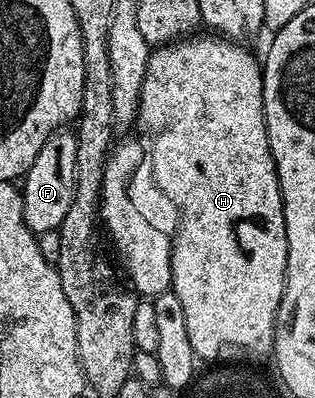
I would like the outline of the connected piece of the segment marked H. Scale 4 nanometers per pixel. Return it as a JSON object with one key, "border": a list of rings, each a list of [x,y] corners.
{"border":[[[192,34],[182,40],[176,40],[173,44],[164,44],[156,47],[151,53],[147,69],[145,70],[145,82],[141,86],[141,98],[139,99],[139,118],[138,123],[152,124],[155,128],[163,128],[155,136],[155,145],[149,148],[149,163],[151,165],[151,173],[155,176],[157,186],[179,207],[181,219],[179,226],[175,230],[175,235],[171,242],[171,286],[170,291],[177,294],[177,299],[181,301],[181,311],[185,314],[185,330],[189,333],[189,346],[193,346],[196,357],[200,361],[203,360],[227,360],[223,362],[231,362],[234,356],[263,356],[272,351],[275,343],[275,315],[279,312],[279,303],[283,297],[283,287],[287,281],[287,235],[285,234],[285,214],[283,213],[283,199],[281,198],[281,186],[277,178],[277,170],[273,162],[273,154],[269,150],[269,138],[265,130],[265,114],[263,113],[263,70],[260,61],[255,61],[255,56],[250,52],[250,47],[244,46],[242,43],[226,39],[218,34],[206,34],[207,36],[199,36],[200,34]]]}

